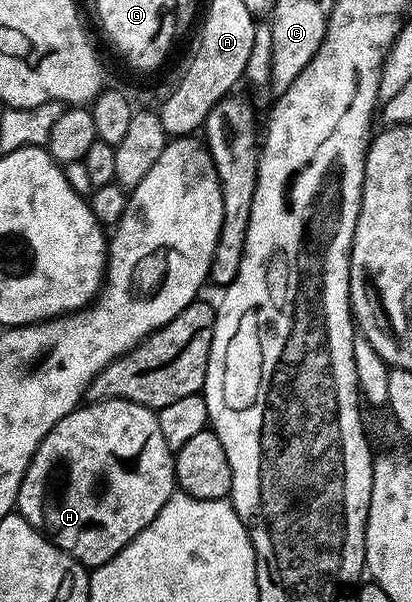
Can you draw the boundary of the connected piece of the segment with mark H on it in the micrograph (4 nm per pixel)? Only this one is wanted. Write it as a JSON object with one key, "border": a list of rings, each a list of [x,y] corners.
{"border":[[[102,399],[86,402],[84,405],[78,406],[77,410],[67,417],[63,417],[63,421],[56,423],[51,429],[51,433],[47,433],[47,437],[43,437],[43,441],[35,449],[35,453],[27,465],[27,473],[19,485],[16,514],[25,518],[37,531],[46,535],[56,547],[63,549],[63,553],[67,553],[75,561],[82,563],[86,569],[101,567],[107,561],[111,561],[111,557],[119,554],[155,518],[159,509],[163,509],[165,502],[173,498],[175,494],[174,458],[174,452],[169,450],[167,441],[163,437],[163,429],[159,429],[157,411],[154,408],[144,407],[126,399]]]}

